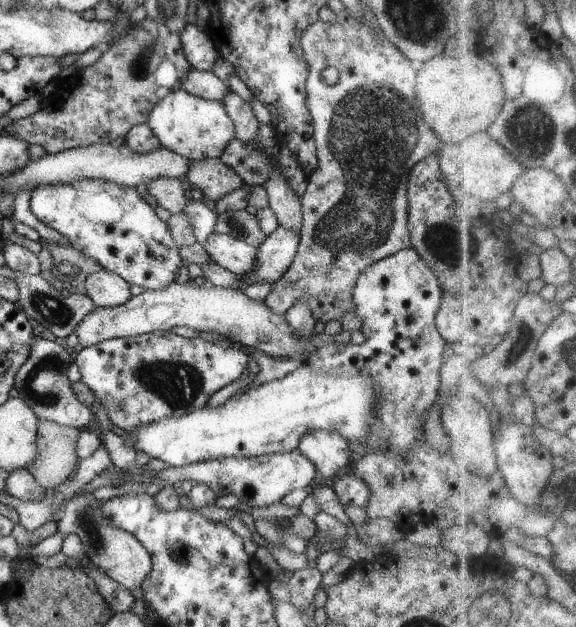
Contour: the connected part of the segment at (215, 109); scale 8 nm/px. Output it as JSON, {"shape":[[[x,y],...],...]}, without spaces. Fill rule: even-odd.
{"shape":[[[172,90],[160,98],[149,112],[148,120],[154,136],[162,147],[175,152],[190,162],[205,158],[219,158],[226,145],[235,138],[234,123],[221,102],[188,94],[185,90]]]}

